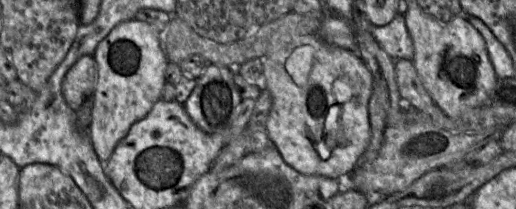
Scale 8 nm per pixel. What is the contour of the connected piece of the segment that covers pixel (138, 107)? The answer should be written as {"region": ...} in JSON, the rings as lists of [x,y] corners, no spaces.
{"region":[[[138,19],[115,26],[98,44],[93,58],[97,66],[97,82],[92,93],[92,120],[88,136],[97,157],[106,163],[131,126],[143,119],[161,99],[168,59],[160,32]]]}

